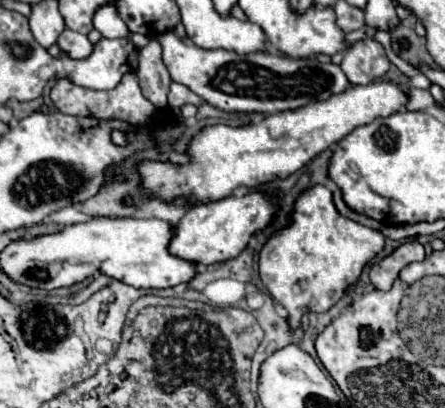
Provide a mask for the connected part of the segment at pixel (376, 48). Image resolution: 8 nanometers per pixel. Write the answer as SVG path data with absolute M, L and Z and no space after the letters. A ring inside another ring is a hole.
M375 39L357 41L351 49L345 51L341 69L353 85L367 85L381 79L389 71L391 63L383 45Z

